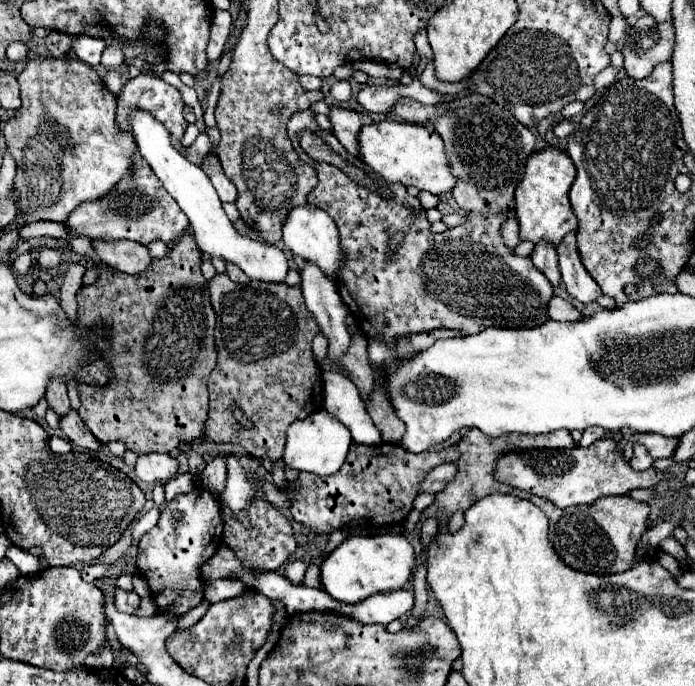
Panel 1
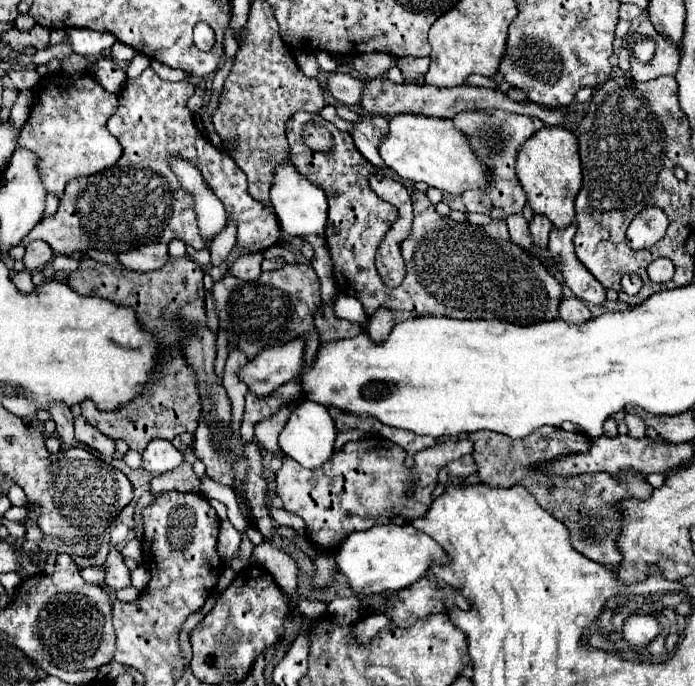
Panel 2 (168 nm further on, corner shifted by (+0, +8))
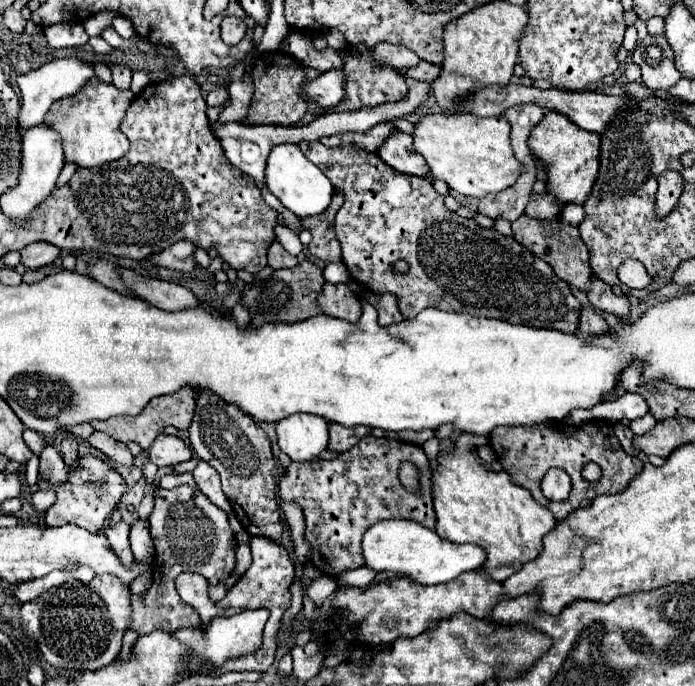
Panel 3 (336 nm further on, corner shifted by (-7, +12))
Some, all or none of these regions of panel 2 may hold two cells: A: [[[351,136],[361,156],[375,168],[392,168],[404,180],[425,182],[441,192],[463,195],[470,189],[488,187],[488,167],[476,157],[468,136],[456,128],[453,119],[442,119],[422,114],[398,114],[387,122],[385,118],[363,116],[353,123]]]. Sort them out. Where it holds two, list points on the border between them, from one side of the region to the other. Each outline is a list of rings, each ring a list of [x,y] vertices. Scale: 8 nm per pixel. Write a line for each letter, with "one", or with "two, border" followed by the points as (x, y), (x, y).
A: two, border (389, 122), (387, 133), (380, 140), (378, 146), (379, 156), (387, 165)

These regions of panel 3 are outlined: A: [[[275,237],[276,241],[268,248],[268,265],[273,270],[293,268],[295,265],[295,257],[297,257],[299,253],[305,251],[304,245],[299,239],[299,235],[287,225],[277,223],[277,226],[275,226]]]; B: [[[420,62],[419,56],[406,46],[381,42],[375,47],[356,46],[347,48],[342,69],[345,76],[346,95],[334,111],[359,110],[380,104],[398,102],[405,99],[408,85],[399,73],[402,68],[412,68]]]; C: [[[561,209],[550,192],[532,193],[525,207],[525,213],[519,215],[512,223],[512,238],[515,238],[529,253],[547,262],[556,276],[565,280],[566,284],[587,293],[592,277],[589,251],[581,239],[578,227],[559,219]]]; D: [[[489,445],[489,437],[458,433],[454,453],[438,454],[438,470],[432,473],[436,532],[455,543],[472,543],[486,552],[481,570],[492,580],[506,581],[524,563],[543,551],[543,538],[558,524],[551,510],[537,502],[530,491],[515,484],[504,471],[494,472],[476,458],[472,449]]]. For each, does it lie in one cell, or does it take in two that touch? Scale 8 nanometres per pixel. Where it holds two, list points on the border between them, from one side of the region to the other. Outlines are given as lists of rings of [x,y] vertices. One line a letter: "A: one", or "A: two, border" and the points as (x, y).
A: two, border (276, 239), (285, 249), (294, 257)
B: two, border (372, 47), (369, 50), (369, 55), (375, 62), (394, 67), (398, 71)
C: two, border (524, 214), (543, 220), (558, 218)
D: one

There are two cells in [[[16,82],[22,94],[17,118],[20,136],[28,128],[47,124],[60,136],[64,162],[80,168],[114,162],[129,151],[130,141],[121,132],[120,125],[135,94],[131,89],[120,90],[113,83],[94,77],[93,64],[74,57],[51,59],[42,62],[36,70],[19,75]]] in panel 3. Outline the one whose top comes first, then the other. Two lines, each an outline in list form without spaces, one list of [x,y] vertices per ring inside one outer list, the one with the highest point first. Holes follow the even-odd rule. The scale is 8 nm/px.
[[[66,57],[61,60],[51,59],[49,62],[42,62],[42,65],[36,70],[19,75],[16,82],[22,94],[17,118],[20,136],[28,128],[44,123],[44,116],[49,111],[51,104],[61,98],[76,95],[76,92],[92,77],[94,77],[93,64],[82,62],[74,57]]]
[[[92,77],[76,95],[51,104],[44,124],[60,136],[64,162],[77,164],[80,168],[96,168],[123,158],[129,151],[130,141],[121,132],[120,125],[134,98],[131,89],[120,90],[113,83]]]

